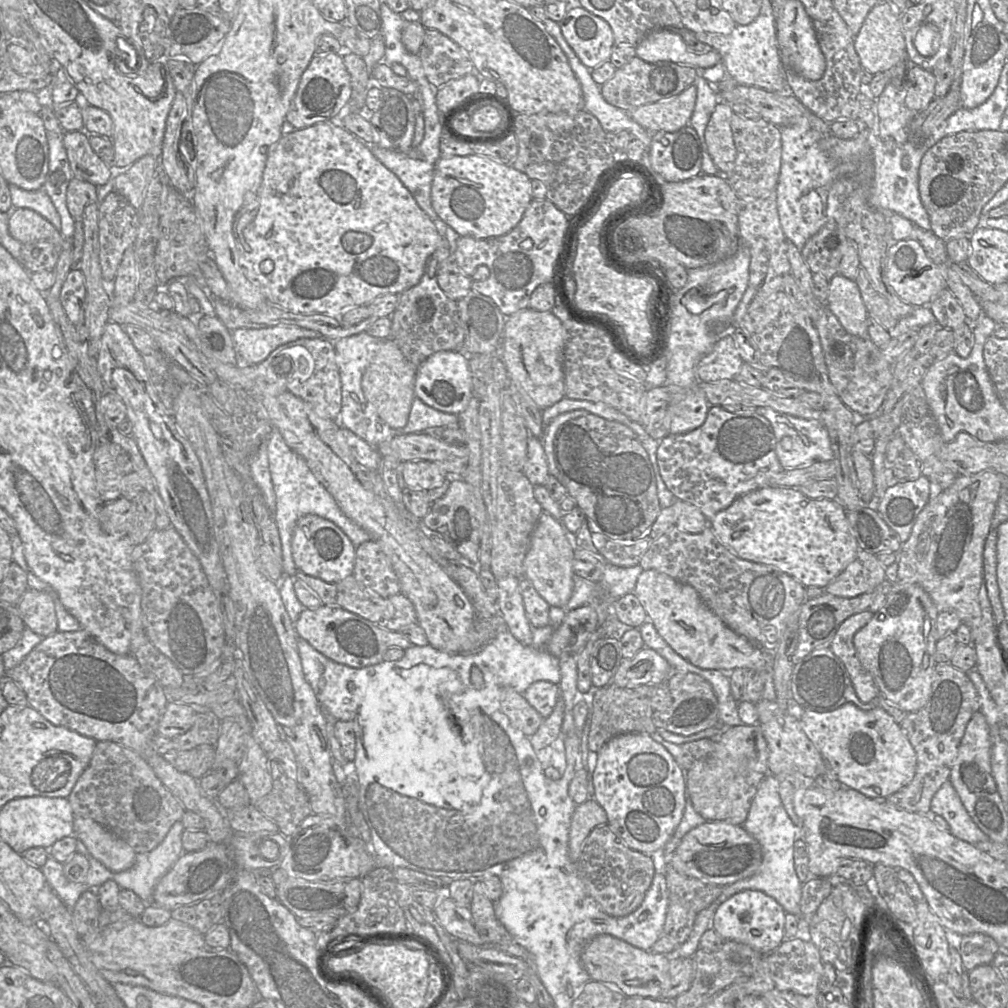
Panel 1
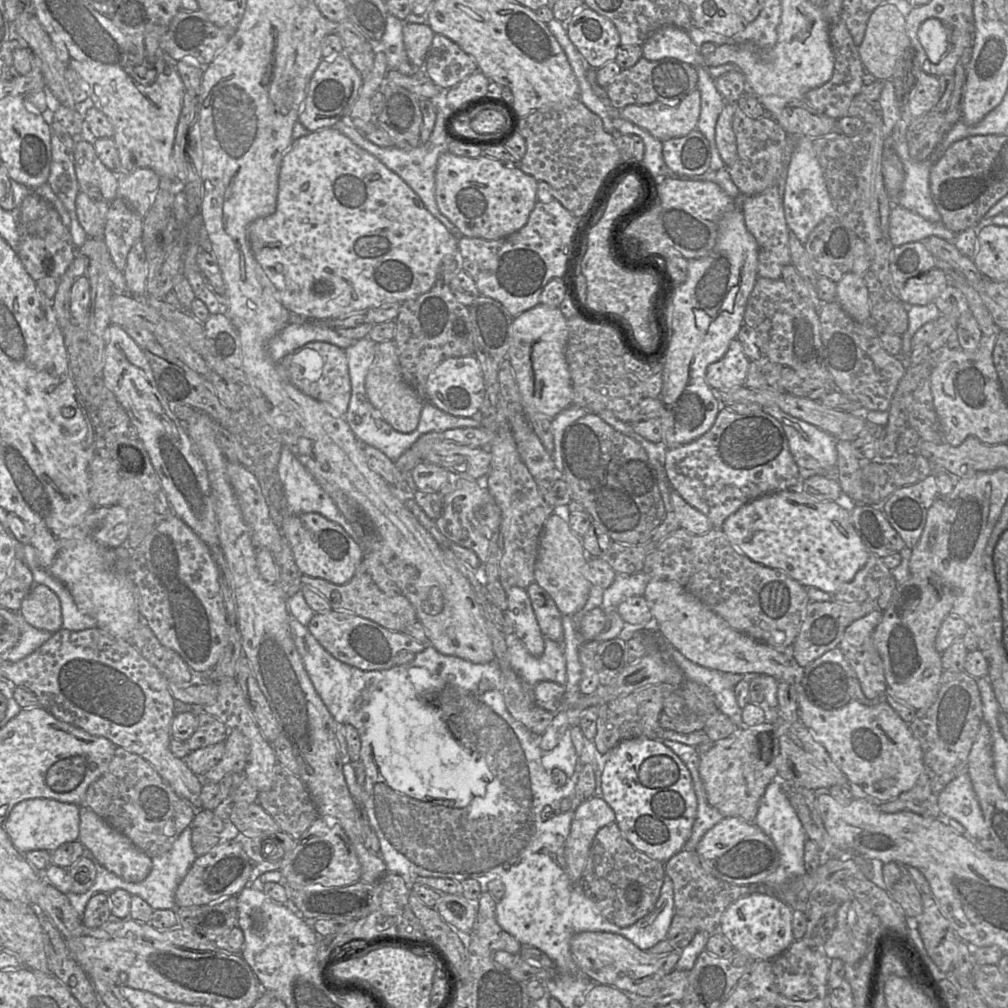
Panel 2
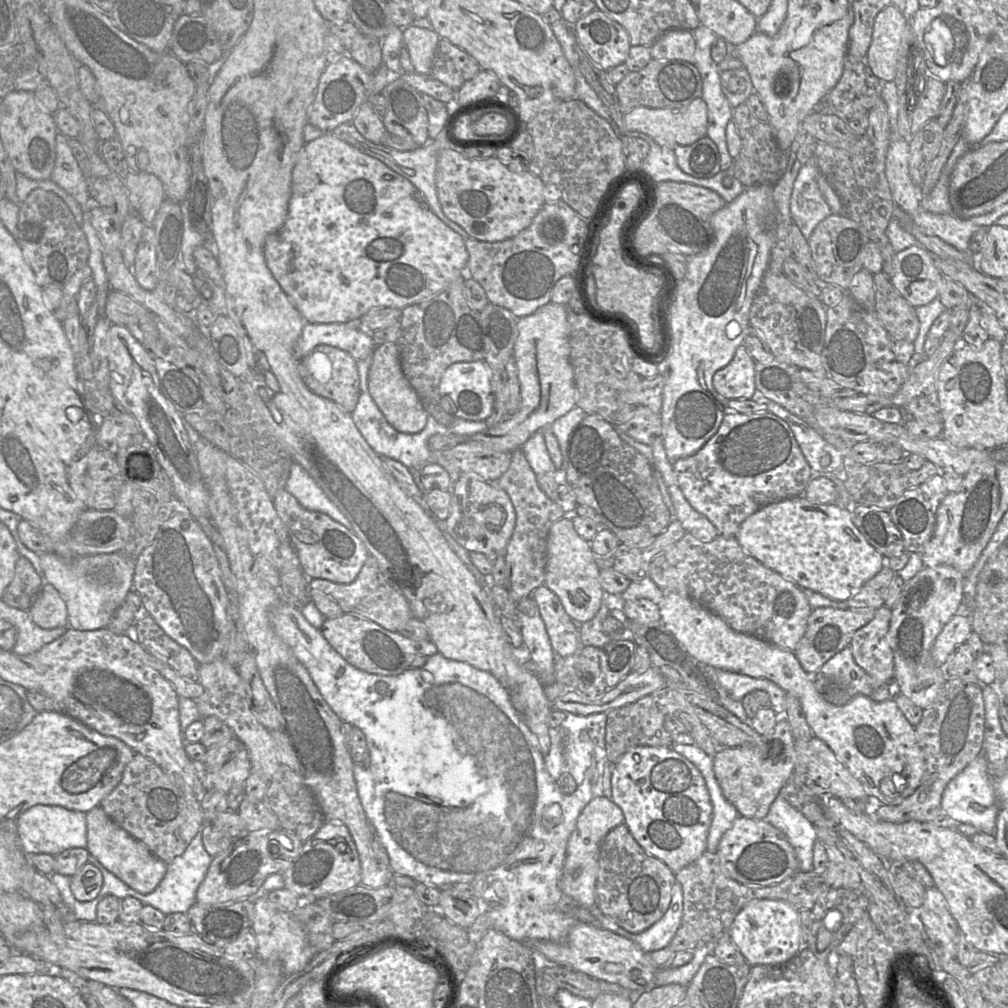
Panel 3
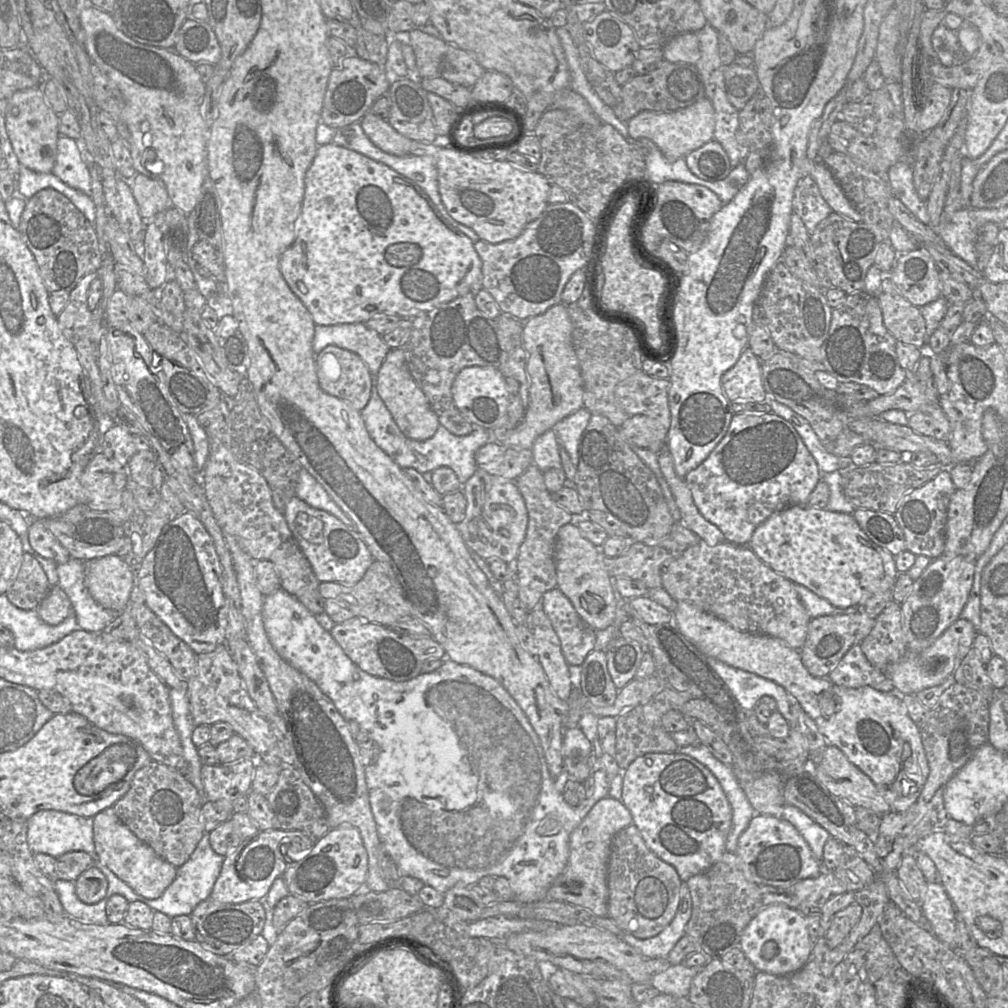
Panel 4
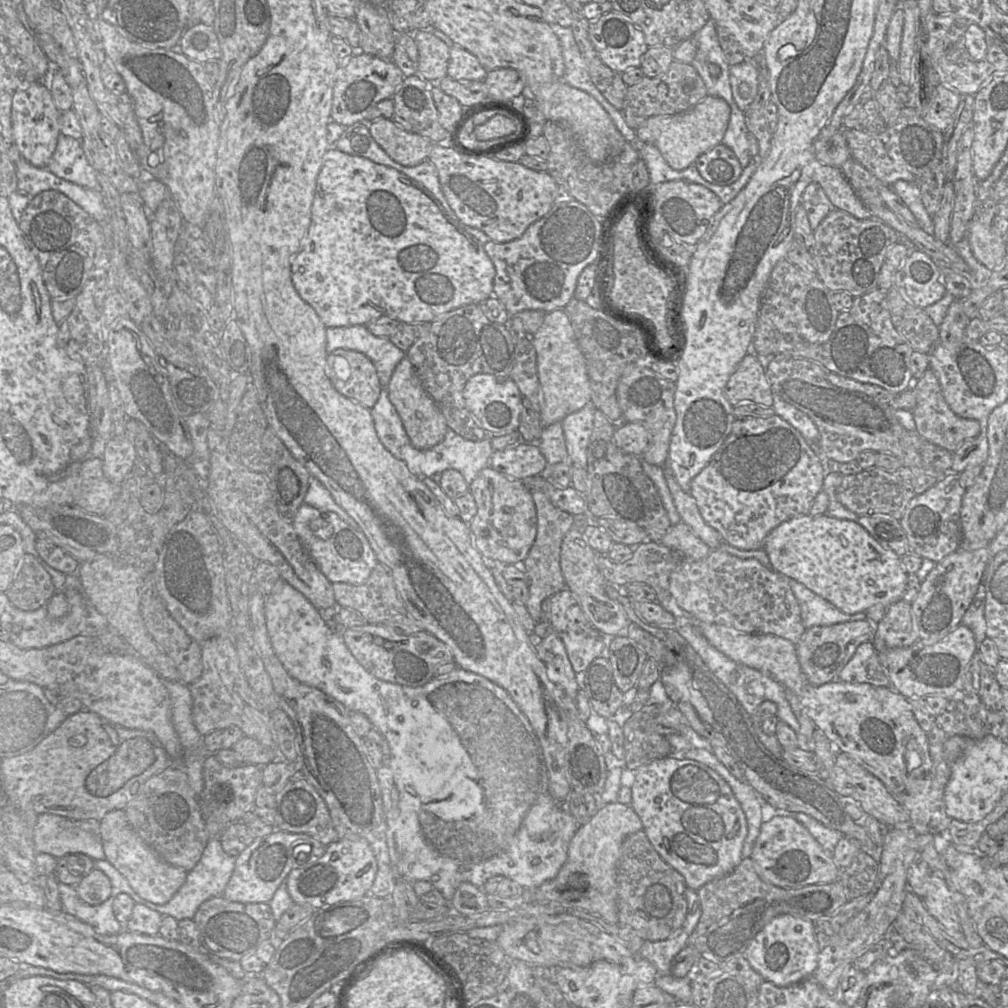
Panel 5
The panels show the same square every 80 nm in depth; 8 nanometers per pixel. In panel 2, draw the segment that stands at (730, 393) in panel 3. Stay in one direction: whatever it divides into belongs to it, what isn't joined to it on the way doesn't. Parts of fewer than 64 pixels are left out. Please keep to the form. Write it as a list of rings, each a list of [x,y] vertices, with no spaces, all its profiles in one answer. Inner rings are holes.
[[[733,339],[725,355],[706,369],[706,381],[714,391],[726,391],[745,385],[750,360],[739,340]]]

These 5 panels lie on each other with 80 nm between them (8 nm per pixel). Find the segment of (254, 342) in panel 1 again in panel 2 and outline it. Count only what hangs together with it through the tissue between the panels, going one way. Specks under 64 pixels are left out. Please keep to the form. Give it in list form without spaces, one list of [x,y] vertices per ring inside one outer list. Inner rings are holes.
[[[292,320],[269,341],[267,352],[277,362],[315,341],[331,343],[345,350],[356,340],[341,336],[334,329],[317,321]]]

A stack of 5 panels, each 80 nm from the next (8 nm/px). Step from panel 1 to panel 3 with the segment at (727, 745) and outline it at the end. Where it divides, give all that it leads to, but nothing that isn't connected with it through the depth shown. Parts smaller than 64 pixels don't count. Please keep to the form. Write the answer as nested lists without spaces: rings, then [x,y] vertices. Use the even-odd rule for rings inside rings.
[[[778,716],[778,722],[769,734],[761,735],[756,745],[720,748],[712,757],[713,771],[723,796],[735,806],[740,816],[751,819],[764,819],[774,800],[780,795],[784,783],[793,775],[796,764],[795,737],[789,723]]]

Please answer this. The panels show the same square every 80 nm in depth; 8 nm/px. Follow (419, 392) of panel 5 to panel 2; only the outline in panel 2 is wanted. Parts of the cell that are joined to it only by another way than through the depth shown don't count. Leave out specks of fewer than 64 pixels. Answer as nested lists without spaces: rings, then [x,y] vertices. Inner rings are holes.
[[[393,340],[381,342],[378,345],[373,362],[365,378],[367,398],[384,420],[396,431],[409,433],[417,428],[423,399],[405,382],[400,368],[397,347]]]

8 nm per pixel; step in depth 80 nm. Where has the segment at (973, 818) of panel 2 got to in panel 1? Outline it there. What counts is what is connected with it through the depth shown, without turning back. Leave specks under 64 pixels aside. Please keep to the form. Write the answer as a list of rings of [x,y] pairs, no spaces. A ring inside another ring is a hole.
[[[950,781],[934,795],[930,810],[947,821],[949,832],[955,837],[973,845],[990,840],[973,822]]]

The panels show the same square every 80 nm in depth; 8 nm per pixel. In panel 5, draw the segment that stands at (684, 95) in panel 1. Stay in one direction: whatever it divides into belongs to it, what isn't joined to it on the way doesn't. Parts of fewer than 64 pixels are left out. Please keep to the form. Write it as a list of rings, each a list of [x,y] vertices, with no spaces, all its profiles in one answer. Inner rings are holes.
[[[707,95],[683,113],[648,118],[635,132],[638,139],[656,146],[672,169],[683,170],[694,164],[700,155],[722,143],[730,113],[731,108],[723,98]]]

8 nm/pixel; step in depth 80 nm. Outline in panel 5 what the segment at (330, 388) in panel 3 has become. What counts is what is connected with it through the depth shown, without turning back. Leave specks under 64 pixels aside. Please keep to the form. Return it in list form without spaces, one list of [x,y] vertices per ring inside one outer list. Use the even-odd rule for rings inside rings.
[[[336,349],[328,353],[326,375],[340,394],[368,409],[375,405],[382,390],[373,362],[363,353],[354,350]],[[339,358],[349,361],[351,366],[351,375],[345,380],[335,372]]]

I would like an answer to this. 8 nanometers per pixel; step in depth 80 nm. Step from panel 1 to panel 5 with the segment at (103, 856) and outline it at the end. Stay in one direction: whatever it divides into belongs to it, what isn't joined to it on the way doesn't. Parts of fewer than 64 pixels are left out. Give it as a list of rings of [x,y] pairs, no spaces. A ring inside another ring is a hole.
[[[124,810],[110,811],[99,822],[105,860],[125,877],[142,899],[156,905],[168,903],[185,883],[187,872],[165,862],[146,844],[131,827]]]

